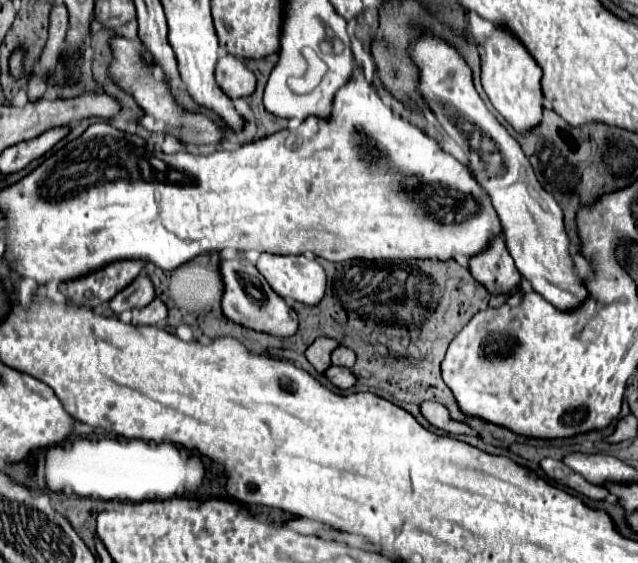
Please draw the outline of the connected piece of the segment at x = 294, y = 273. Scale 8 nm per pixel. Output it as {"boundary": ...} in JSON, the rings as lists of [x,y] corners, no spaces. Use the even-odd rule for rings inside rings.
{"boundary":[[[260,254],[256,268],[284,300],[296,300],[312,306],[324,296],[326,274],[314,258],[306,258],[302,254]]]}

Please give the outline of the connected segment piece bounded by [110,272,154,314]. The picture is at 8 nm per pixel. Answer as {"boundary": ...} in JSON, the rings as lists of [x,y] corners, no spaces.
{"boundary":[[[142,272],[140,276],[136,276],[132,280],[132,284],[128,284],[122,292],[118,292],[118,296],[114,296],[110,300],[110,310],[114,314],[120,314],[124,310],[132,310],[132,308],[142,308],[146,304],[150,304],[154,300],[154,288],[150,278],[146,276],[146,272]]]}

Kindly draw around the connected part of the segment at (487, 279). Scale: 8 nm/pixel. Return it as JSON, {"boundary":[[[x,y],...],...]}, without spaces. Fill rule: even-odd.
{"boundary":[[[494,236],[478,256],[470,258],[470,274],[490,292],[512,292],[520,284],[520,274],[500,236]]]}

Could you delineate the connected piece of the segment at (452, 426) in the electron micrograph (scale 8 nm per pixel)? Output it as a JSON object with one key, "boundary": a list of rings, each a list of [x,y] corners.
{"boundary":[[[422,402],[422,414],[426,416],[426,420],[446,432],[452,432],[452,434],[468,434],[468,436],[474,436],[478,438],[478,432],[474,428],[470,428],[466,422],[460,422],[460,420],[454,420],[448,412],[446,406],[438,404],[438,402]]]}

